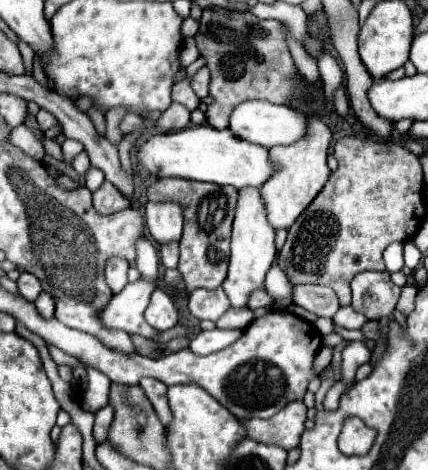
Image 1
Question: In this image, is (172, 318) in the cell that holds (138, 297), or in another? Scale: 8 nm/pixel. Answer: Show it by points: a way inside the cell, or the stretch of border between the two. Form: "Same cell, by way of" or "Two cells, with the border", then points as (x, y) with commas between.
Two cells, with the border (157, 288), (157, 290), (154, 290), (154, 292), (152, 292), (144, 316), (146, 322), (148, 322), (148, 324), (150, 324), (152, 328), (161, 331)

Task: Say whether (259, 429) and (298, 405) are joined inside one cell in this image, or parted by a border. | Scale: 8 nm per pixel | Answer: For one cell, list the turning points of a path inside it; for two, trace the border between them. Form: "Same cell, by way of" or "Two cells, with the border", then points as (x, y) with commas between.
Same cell, by way of (282, 426)

